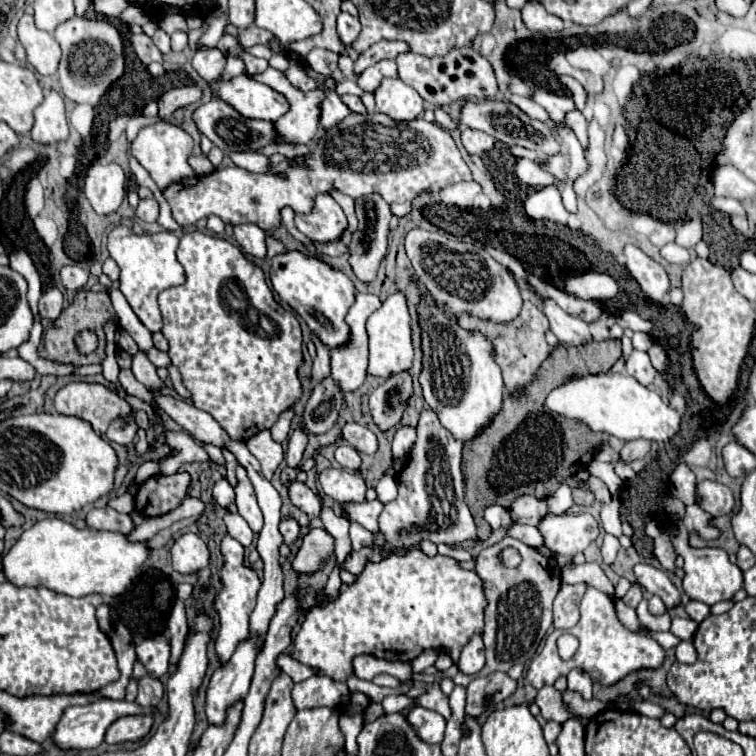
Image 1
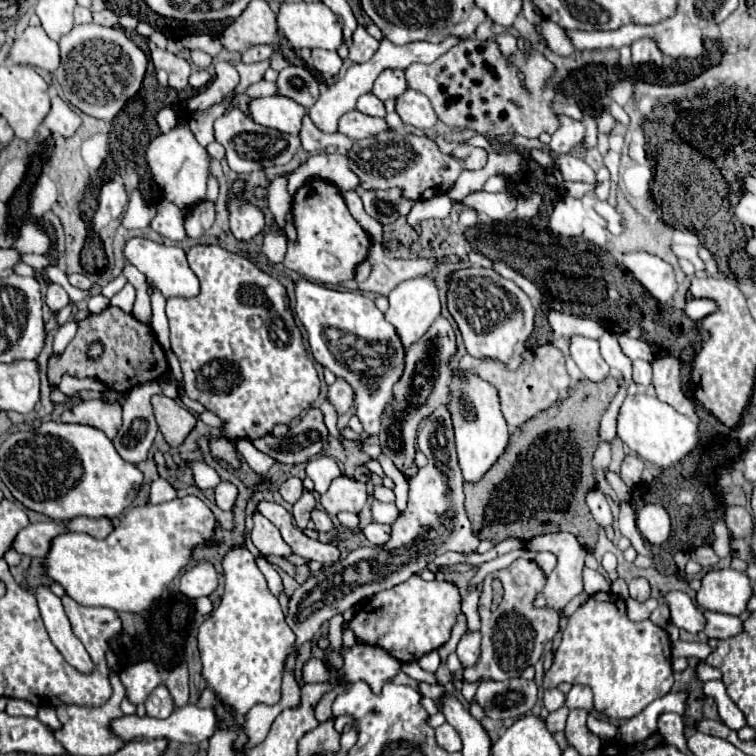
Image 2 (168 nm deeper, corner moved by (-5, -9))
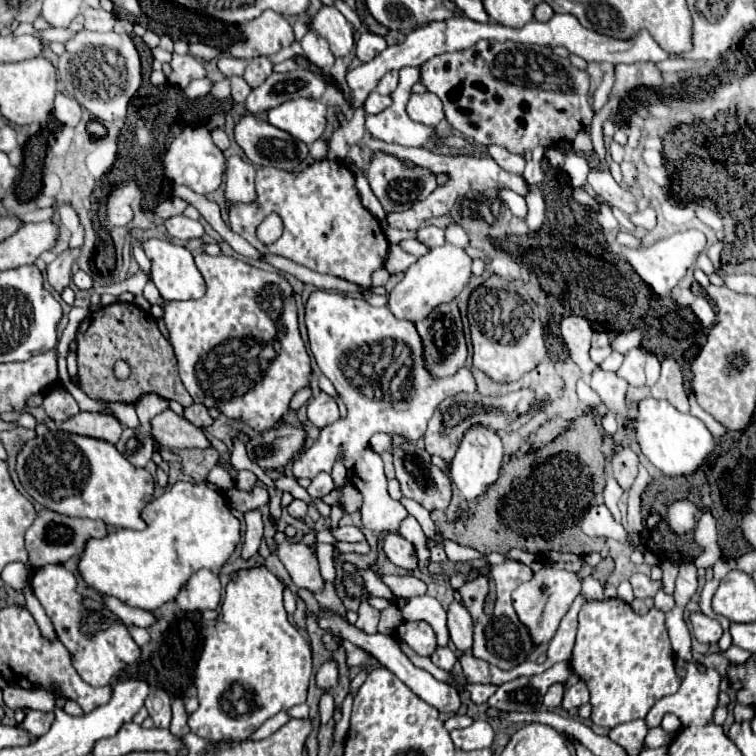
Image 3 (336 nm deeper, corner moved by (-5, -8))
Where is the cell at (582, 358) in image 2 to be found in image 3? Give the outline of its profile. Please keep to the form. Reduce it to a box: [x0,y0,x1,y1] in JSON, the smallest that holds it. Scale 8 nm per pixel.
[591,369,633,421]

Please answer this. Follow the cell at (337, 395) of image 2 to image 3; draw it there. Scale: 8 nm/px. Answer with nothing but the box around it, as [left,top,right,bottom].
[307,393,339,427]

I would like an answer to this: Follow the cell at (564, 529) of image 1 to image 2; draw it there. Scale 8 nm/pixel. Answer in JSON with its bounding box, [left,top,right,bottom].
[527,532,587,610]

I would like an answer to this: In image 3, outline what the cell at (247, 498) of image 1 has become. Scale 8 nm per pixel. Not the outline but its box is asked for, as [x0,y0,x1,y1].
[275,533,323,593]

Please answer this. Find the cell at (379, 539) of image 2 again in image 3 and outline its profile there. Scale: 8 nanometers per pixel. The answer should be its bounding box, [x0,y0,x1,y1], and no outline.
[383,535,417,571]

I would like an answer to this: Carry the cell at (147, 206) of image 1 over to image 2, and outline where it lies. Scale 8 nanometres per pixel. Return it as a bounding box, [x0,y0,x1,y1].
[149,200,187,240]

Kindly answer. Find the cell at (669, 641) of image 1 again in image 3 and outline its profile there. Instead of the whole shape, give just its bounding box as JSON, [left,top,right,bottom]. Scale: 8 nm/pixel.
[723,647,751,665]

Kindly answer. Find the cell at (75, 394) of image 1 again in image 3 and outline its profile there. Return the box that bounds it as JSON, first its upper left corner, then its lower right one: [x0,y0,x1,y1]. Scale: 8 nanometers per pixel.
[57,413,123,445]

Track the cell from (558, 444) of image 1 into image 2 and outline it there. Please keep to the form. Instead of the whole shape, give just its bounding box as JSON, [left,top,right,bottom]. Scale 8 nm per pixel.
[465,378,617,546]

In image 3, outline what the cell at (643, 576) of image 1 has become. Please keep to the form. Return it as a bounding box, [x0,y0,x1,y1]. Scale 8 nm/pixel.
[691,613,723,645]

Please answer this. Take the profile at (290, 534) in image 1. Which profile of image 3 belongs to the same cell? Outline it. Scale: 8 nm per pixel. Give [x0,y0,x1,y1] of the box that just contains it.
[307,473,333,497]

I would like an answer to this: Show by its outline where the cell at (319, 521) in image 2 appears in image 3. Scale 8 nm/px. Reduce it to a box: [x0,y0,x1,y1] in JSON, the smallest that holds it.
[331,527,365,543]

